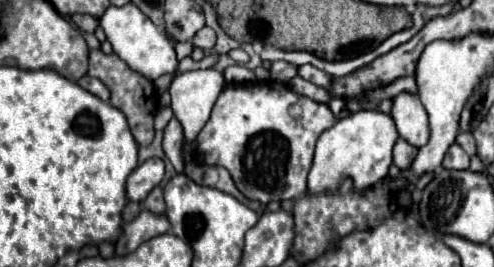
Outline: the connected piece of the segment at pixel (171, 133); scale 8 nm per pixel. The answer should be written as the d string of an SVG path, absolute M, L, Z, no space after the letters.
M171 118L169 124L165 126L163 152L171 160L171 164L177 173L182 173L185 166L181 156L181 148L183 148L183 128L181 128L177 118Z

